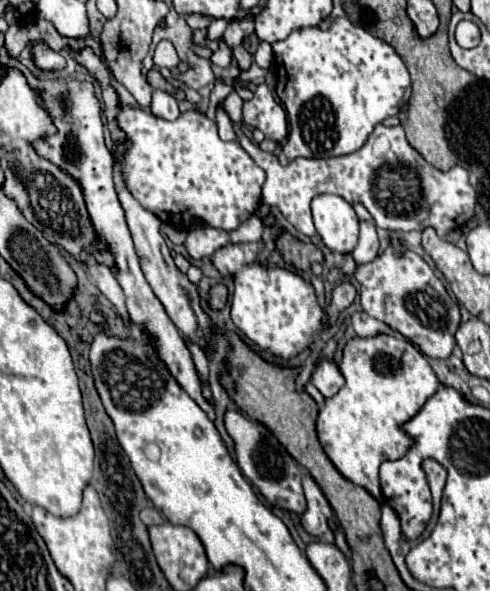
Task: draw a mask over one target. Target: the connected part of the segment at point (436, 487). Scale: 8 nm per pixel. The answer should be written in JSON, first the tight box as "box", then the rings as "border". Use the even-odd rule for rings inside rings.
{"box":[421,459,446,539],"border":[[[426,459],[424,461],[424,471],[428,475],[428,481],[430,481],[430,489],[432,494],[432,504],[434,507],[434,513],[430,519],[425,531],[421,535],[421,539],[426,539],[435,526],[435,521],[438,520],[440,510],[440,497],[442,497],[442,491],[444,491],[444,485],[446,485],[446,469],[432,461],[432,459]]]}

